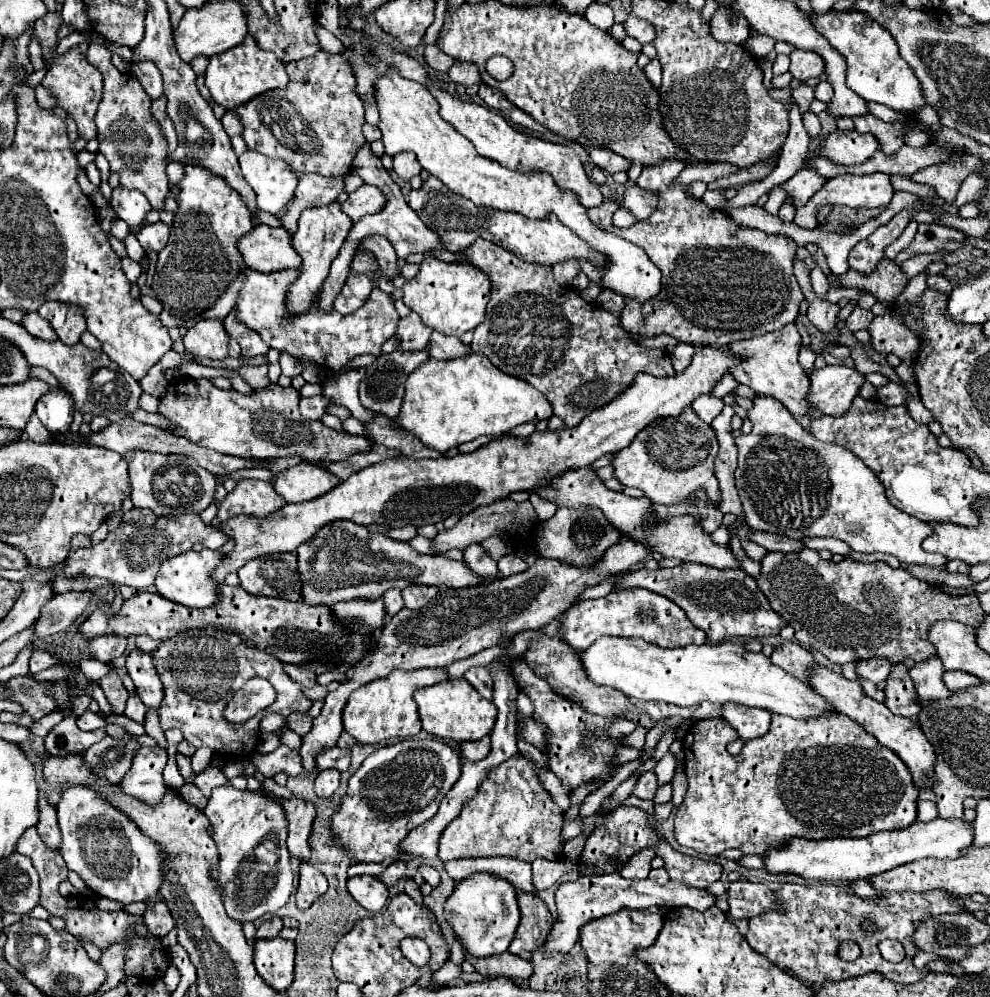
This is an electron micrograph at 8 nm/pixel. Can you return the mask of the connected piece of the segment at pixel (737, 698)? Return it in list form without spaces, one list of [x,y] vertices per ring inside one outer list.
[[[600,637],[594,647],[582,651],[580,657],[590,681],[616,687],[628,697],[644,701],[664,701],[680,707],[694,707],[702,701],[720,705],[740,703],[792,719],[816,719],[836,713],[834,705],[822,699],[810,685],[770,663],[770,657],[764,653],[746,651],[738,641],[662,649],[636,637]]]

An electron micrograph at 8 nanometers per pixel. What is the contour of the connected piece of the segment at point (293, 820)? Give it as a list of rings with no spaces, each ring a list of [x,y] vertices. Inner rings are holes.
[[[280,797],[282,809],[286,811],[286,819],[288,819],[288,851],[300,859],[310,855],[310,845],[308,845],[308,837],[310,837],[310,829],[314,823],[314,807],[312,803],[304,803],[300,799],[284,799]]]

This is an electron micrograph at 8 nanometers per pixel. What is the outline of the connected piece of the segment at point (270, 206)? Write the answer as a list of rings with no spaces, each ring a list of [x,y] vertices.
[[[246,151],[238,161],[244,179],[256,193],[258,209],[278,215],[294,197],[294,189],[298,185],[288,163],[264,157],[256,151]]]

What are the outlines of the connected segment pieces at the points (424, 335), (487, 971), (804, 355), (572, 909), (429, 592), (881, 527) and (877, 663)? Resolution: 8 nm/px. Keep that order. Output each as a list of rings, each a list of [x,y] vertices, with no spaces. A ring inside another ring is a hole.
[[[410,311],[406,317],[402,317],[398,321],[396,327],[396,339],[398,339],[398,351],[418,351],[424,349],[428,345],[432,329],[426,327],[422,323],[422,319],[418,319],[418,313]]]
[[[508,951],[496,957],[472,957],[466,955],[466,961],[472,963],[474,971],[480,975],[486,975],[486,979],[496,979],[496,977],[506,977],[516,981],[528,981],[532,975],[532,965],[530,961],[510,955]]]
[[[800,347],[800,365],[804,367],[804,371],[808,371],[808,373],[812,373],[814,371],[814,361],[816,361],[816,355],[814,355],[814,351],[810,349],[810,347]]]
[[[620,873],[614,875],[592,875],[592,877],[578,877],[576,881],[564,883],[556,889],[556,905],[558,905],[558,925],[552,927],[546,949],[552,953],[568,953],[574,943],[578,941],[578,929],[592,919],[612,915],[620,909],[650,909],[654,905],[666,907],[690,907],[696,911],[706,911],[714,905],[714,897],[708,895],[704,889],[686,887],[684,883],[668,881],[666,885],[658,885],[650,879],[642,881],[628,881]]]
[[[406,585],[406,589],[402,589],[402,597],[408,609],[422,609],[436,593],[438,587],[428,585]]]
[[[758,395],[754,399],[754,407],[748,411],[748,419],[752,421],[752,431],[744,437],[736,439],[738,447],[738,469],[736,469],[736,489],[746,513],[746,523],[752,529],[786,535],[790,539],[802,537],[836,537],[848,543],[850,549],[862,553],[890,553],[898,557],[902,563],[918,563],[930,567],[944,567],[948,561],[942,555],[926,553],[920,545],[930,535],[930,525],[898,511],[884,495],[882,483],[876,475],[864,467],[862,461],[856,459],[854,453],[822,443],[810,433],[806,433],[786,411],[782,403],[772,397]]]
[[[868,659],[868,661],[858,661],[856,663],[856,675],[860,679],[868,679],[872,683],[880,683],[888,677],[890,673],[890,663],[886,659]]]

